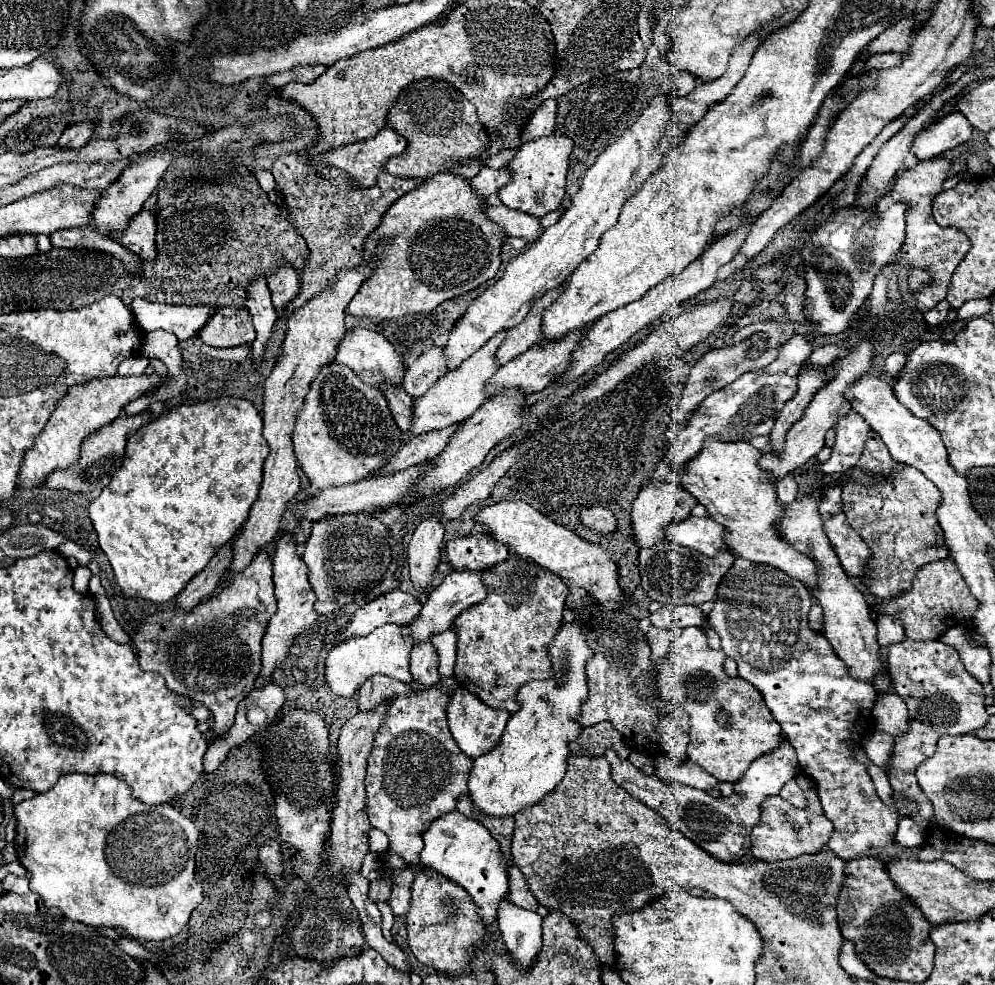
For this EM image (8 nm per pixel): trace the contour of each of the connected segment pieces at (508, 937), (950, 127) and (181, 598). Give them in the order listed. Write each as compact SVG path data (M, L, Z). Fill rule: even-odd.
M504 899L498 907L498 927L506 951L520 969L528 969L542 947L542 917Z
M952 111L930 123L918 133L918 137L914 137L912 153L918 159L930 159L968 141L970 137L972 125L966 121L966 117L962 117L962 113Z
M226 543L224 547L220 547L214 555L214 559L206 565L206 569L202 573L198 573L188 585L186 589L176 597L176 607L178 609L194 609L202 599L210 599L214 595L216 583L220 581L222 573L228 569L228 563L232 559L232 549L230 543Z

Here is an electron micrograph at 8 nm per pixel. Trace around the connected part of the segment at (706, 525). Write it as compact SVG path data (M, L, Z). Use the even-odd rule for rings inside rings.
M688 517L678 523L670 523L666 535L706 557L716 557L724 551L730 551L726 545L726 527L718 525L712 517Z

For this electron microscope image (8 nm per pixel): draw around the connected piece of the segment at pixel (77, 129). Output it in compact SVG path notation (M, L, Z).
M80 123L80 125L70 125L62 137L58 139L56 145L62 145L62 149L82 149L90 135L94 131L94 125L92 123Z

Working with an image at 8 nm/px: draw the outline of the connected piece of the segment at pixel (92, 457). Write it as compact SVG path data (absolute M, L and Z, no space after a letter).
M142 411L138 415L120 415L114 423L102 427L100 431L96 431L94 435L90 435L84 445L82 445L82 459L68 467L68 469L62 469L62 471L54 471L48 481L46 481L46 487L50 489L68 489L72 493L88 493L90 495L90 501L104 489L104 485L110 483L114 471L120 467L120 463L124 461L124 447L126 447L126 439L132 431L140 429L142 425L146 425L148 421L152 419L152 413L150 411Z

